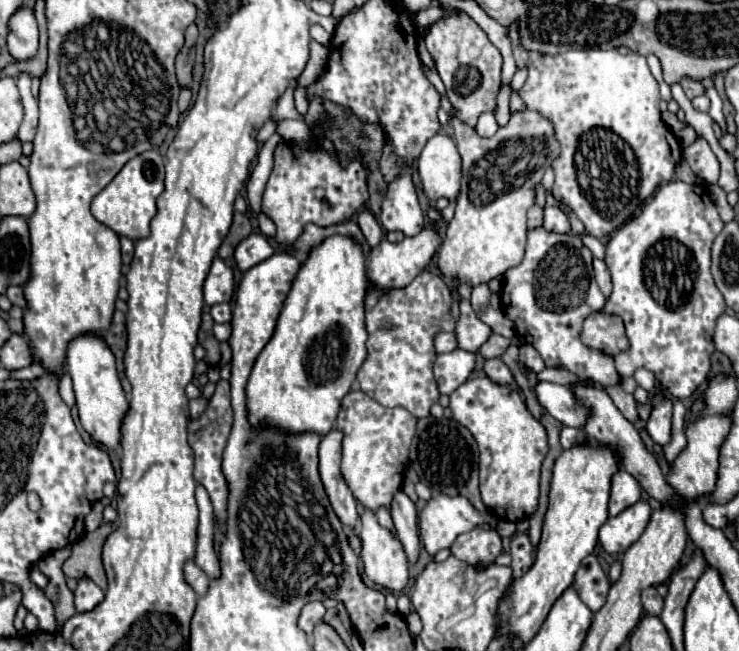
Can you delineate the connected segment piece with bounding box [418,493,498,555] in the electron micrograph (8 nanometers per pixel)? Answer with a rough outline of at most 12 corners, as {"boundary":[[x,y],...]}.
{"boundary":[[432,497],[420,511],[418,533],[436,555],[460,533],[498,519],[466,497]]}

